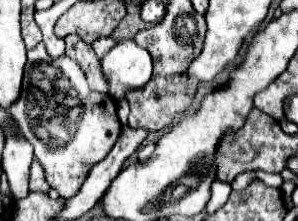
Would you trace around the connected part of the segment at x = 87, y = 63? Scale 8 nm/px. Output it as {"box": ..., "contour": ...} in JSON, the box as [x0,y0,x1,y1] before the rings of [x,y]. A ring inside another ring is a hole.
{"box":[66,34,108,92],"contour":[[[70,34],[66,38],[66,56],[74,58],[74,62],[80,64],[80,68],[84,70],[86,80],[90,84],[90,90],[94,90],[94,92],[108,92],[106,80],[104,80],[102,70],[100,70],[100,60],[96,58],[92,46],[86,44],[84,40],[80,40],[78,34]]]}

